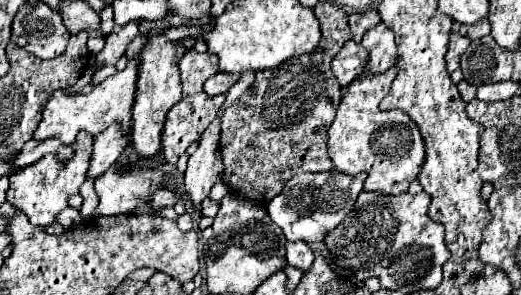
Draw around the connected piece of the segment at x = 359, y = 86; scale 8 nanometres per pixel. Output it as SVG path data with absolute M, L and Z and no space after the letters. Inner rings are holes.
M397 68L383 74L369 74L355 78L343 88L343 98L337 108L337 116L329 128L329 158L335 170L345 174L367 172L365 190L383 194L407 192L411 180L417 178L425 162L425 140L417 124L403 110L381 112L379 102L387 96L391 82L397 76Z

